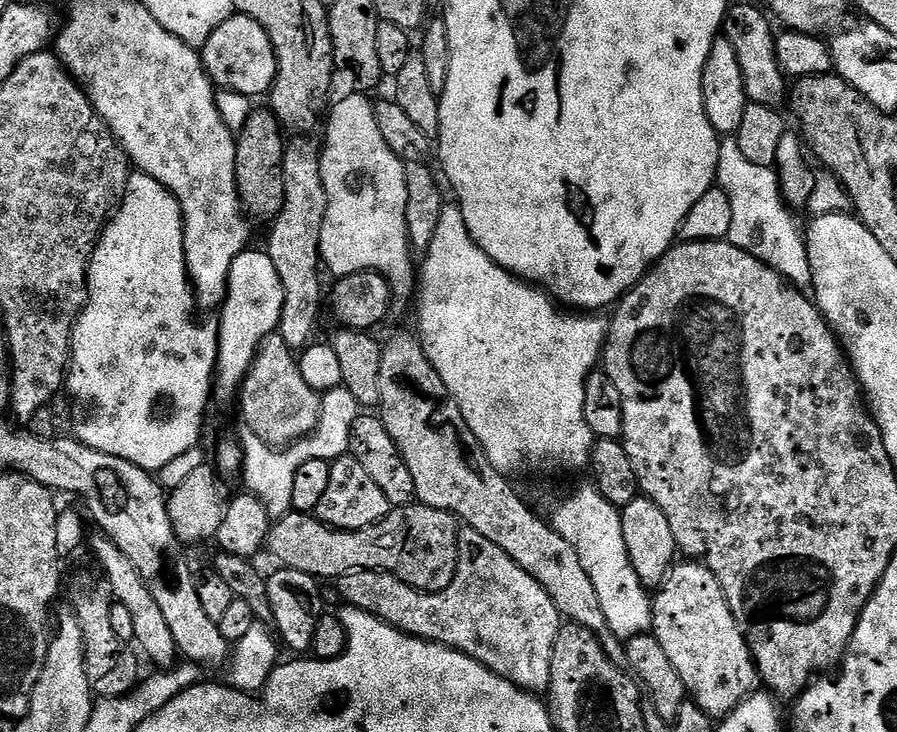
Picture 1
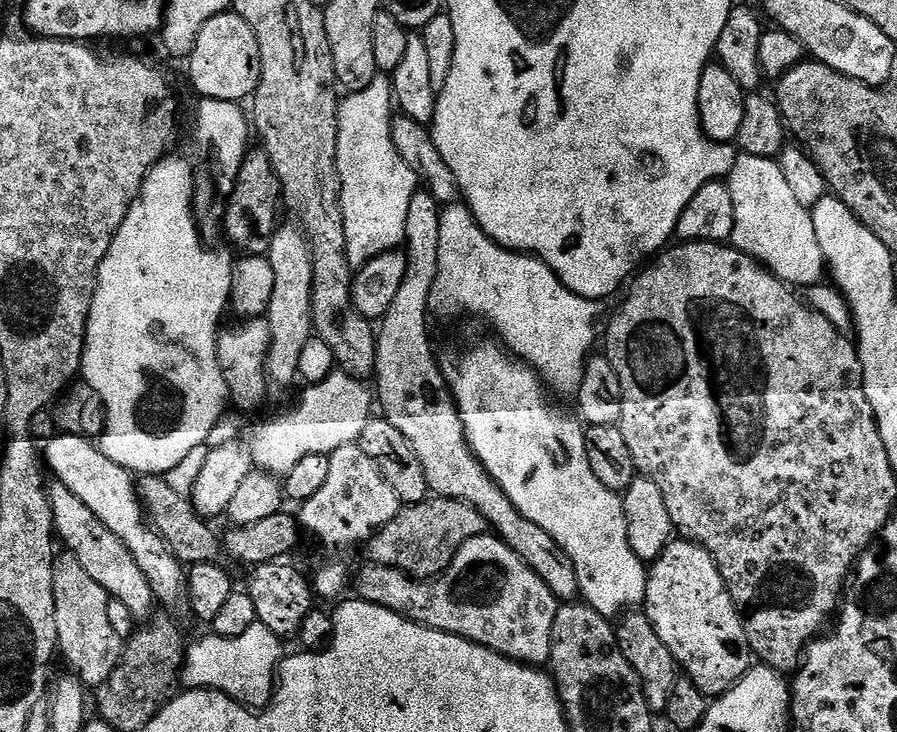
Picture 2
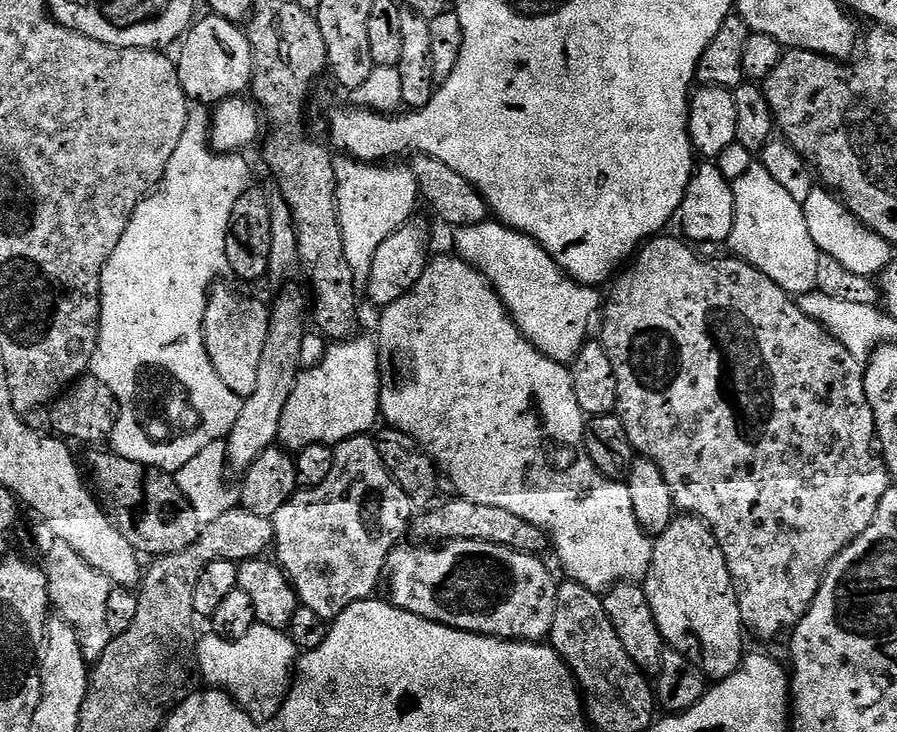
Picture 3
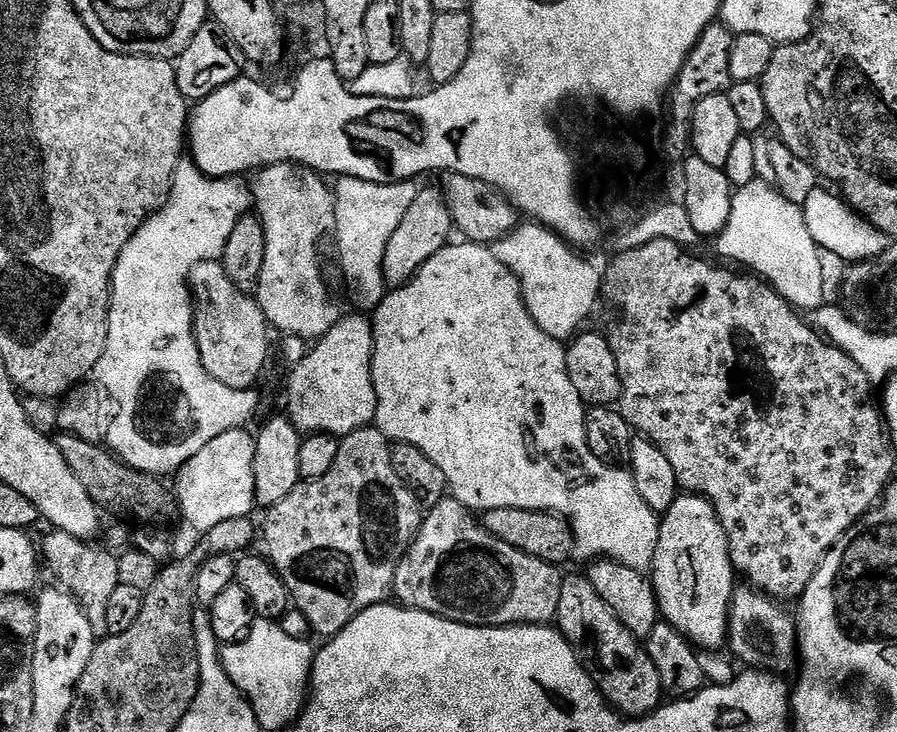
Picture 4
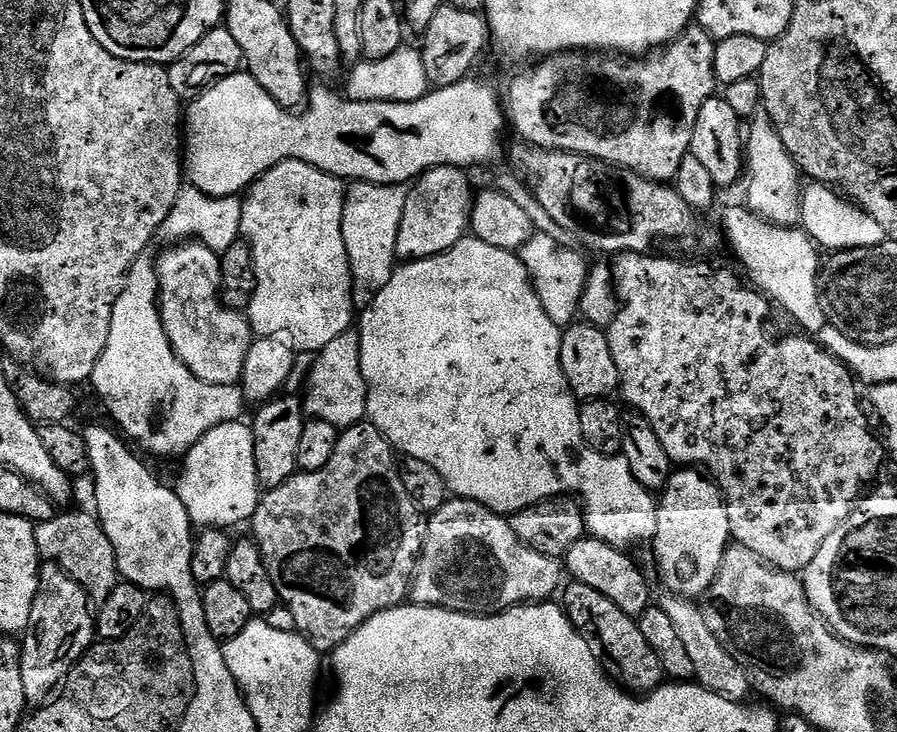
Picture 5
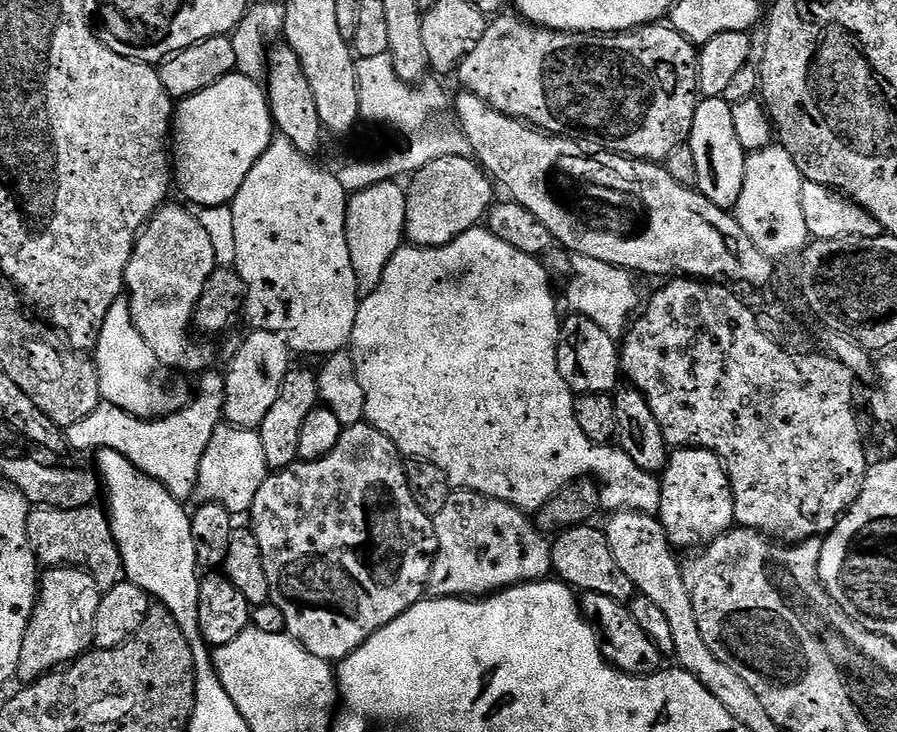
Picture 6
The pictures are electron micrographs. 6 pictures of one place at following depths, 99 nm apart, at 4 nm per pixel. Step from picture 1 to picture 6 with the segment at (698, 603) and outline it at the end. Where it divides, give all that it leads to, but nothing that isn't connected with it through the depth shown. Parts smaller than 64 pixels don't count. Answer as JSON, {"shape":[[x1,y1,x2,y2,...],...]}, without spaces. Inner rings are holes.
{"shape":[[677,448,668,457,660,482,662,502,658,519,666,530,668,540,673,549,699,549,707,545,709,540,716,540,719,536,733,527,736,515,734,514,734,498,732,497,732,483,728,480,728,471,724,469,724,461,716,457,716,453,705,448]]}

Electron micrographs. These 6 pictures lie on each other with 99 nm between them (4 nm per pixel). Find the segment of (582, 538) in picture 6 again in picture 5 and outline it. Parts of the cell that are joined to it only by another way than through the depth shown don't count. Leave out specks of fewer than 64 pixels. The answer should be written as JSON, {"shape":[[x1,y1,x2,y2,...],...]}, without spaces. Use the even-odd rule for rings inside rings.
{"shape":[[585,538,570,546,566,557,566,572,575,583,591,586,593,590,598,590,598,594,610,598,610,602,614,602,622,614,639,618,653,603,652,588,643,570,628,555,625,549,615,548,601,540]]}

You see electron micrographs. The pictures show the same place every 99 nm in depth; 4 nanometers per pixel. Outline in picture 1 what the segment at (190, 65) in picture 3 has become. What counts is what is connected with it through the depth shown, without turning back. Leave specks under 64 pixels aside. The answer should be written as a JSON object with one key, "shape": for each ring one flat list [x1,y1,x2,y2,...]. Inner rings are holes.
{"shape":[[233,14,229,20,222,22,205,42,202,59,204,69,217,89,229,88,240,96,267,97,276,81,274,46,266,30,262,30,262,26,258,26,258,22,249,16]]}

